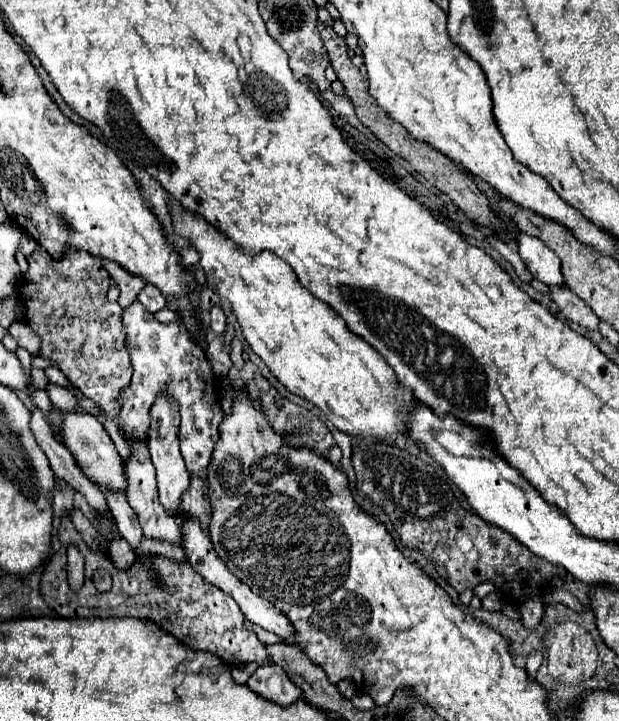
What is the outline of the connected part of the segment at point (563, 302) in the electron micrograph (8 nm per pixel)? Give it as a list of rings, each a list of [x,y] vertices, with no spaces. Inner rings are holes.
[[[550,288],[550,298],[552,302],[558,304],[560,312],[564,314],[564,318],[568,318],[570,322],[576,322],[588,330],[598,330],[598,316],[592,312],[592,308],[588,304],[584,304],[584,300],[580,300],[572,290],[568,288]]]

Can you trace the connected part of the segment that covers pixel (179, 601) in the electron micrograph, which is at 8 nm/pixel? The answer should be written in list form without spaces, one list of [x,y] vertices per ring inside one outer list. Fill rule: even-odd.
[[[68,514],[62,516],[62,524],[58,530],[60,538],[60,550],[50,558],[46,564],[46,570],[40,580],[40,594],[44,602],[62,618],[148,618],[156,622],[162,630],[168,634],[174,634],[180,642],[194,650],[206,650],[214,656],[222,658],[230,666],[240,664],[270,664],[266,646],[258,640],[258,636],[244,626],[244,614],[240,612],[238,604],[232,600],[232,596],[220,592],[220,588],[206,582],[188,562],[176,562],[170,558],[154,556],[148,564],[148,568],[154,574],[146,572],[146,562],[132,564],[130,570],[118,570],[114,568],[112,560],[104,552],[92,552],[88,544],[80,538],[78,532],[70,520]],[[74,542],[80,544],[80,552],[86,556],[84,562],[84,584],[78,592],[68,588],[66,580],[66,568],[62,566],[62,556],[66,556],[66,546]],[[96,568],[106,568],[112,574],[112,588],[108,592],[96,592],[92,584],[92,572]],[[158,580],[164,580],[164,590],[158,586]]]

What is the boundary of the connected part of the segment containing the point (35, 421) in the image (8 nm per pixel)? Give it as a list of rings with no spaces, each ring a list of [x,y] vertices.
[[[36,408],[32,412],[32,420],[30,420],[30,426],[32,426],[32,432],[36,436],[36,442],[40,444],[40,448],[44,450],[48,462],[50,462],[50,468],[54,470],[54,474],[62,480],[66,480],[68,484],[72,484],[90,504],[92,510],[108,510],[106,502],[104,502],[104,496],[100,494],[100,490],[96,490],[96,486],[82,474],[82,470],[76,466],[76,460],[72,454],[68,454],[68,448],[64,444],[60,444],[48,422],[44,420],[42,412]]]

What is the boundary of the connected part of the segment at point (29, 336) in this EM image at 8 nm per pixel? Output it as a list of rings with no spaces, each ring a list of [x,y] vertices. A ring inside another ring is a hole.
[[[16,320],[16,322],[8,328],[8,332],[14,336],[14,340],[18,342],[18,346],[26,348],[32,356],[38,356],[38,352],[40,352],[40,336],[38,336],[26,322]]]

